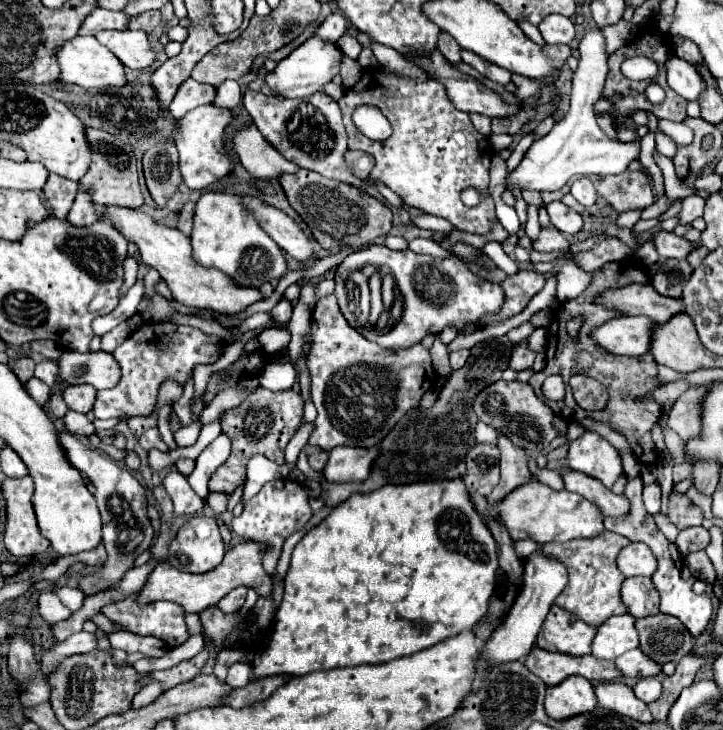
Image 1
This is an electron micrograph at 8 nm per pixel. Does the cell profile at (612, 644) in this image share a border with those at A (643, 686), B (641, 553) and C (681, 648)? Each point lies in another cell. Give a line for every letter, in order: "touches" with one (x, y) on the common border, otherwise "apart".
A: apart
B: apart
C: touches (637, 632)

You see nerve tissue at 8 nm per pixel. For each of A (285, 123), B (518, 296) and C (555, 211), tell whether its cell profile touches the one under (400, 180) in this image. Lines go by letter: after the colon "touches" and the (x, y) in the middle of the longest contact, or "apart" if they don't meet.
A: touches (344, 125)
B: apart
C: apart

